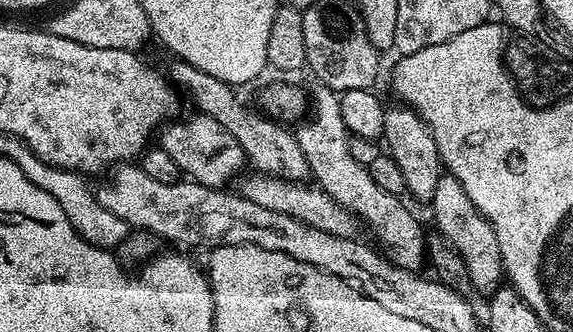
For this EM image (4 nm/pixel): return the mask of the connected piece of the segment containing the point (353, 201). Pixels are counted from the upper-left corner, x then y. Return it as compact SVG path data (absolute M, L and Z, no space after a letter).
M315 86L315 89L310 89L309 100L309 115L294 129L294 133L311 167L310 179L321 190L325 190L329 198L341 202L341 206L345 206L345 210L349 210L356 221L363 223L364 220L375 235L374 243L397 266L408 268L410 272L419 272L423 262L425 264L428 248L425 231L419 225L418 218L402 204L404 201L400 197L381 190L381 186L373 182L373 174L369 174L367 165L353 158L337 93L332 88Z

